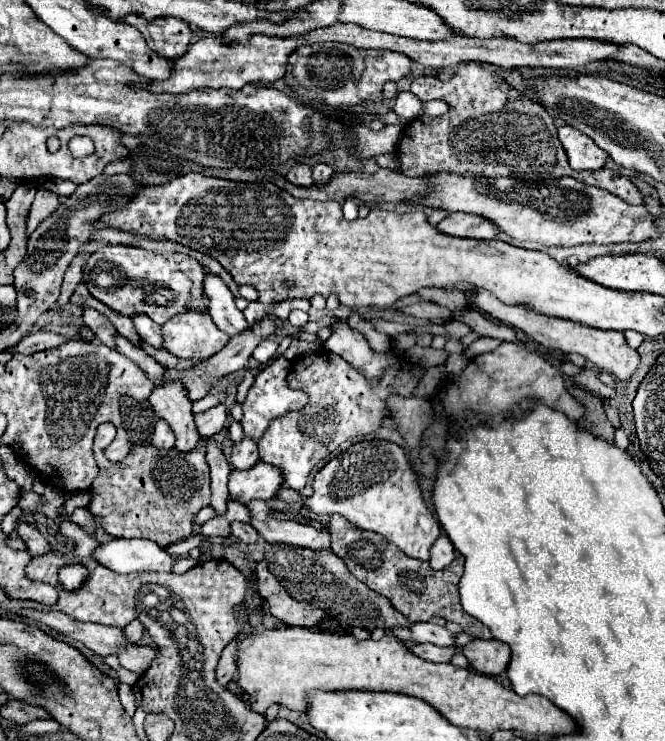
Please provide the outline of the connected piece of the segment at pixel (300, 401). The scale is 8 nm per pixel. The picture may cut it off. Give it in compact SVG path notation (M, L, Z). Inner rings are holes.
M279 357L273 365L269 365L263 373L257 375L257 379L255 379L247 393L245 403L243 403L245 417L241 419L241 425L243 425L245 435L253 437L255 441L261 439L261 435L265 433L265 427L269 425L271 419L275 419L277 415L283 415L283 413L287 413L287 411L301 409L301 407L305 407L305 403L307 403L307 395L305 395L303 391L293 391L293 389L289 389L287 383L285 383L289 365L291 365L289 359Z

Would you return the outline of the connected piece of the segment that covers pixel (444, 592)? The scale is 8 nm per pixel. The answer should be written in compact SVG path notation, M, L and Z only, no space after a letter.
M331 515L329 521L329 533L331 533L331 551L341 557L347 565L347 569L365 583L371 591L387 597L397 611L401 611L409 621L429 621L431 617L443 617L445 621L455 621L463 627L465 633L477 637L477 639L493 639L491 631L473 619L459 603L459 579L463 575L463 559L461 555L451 561L443 571L433 571L427 563L417 561L413 557L407 557L397 545L389 543L385 537L373 531L365 531L359 527L353 527L343 515Z

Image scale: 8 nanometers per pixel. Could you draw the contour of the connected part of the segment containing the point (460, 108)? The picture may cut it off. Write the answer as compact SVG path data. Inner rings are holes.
M461 65L459 73L447 83L433 77L417 77L411 83L411 91L421 101L443 99L451 109L439 117L421 115L403 129L397 155L401 159L401 171L407 177L421 177L425 171L457 171L459 175L473 173L491 177L513 175L517 179L573 177L585 185L609 191L629 205L645 205L641 191L617 171L571 169L559 143L555 121L547 109L525 99L501 77L477 65Z

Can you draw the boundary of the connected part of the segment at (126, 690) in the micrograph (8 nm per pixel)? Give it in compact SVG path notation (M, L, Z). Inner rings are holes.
M120 682L120 686L118 686L118 694L124 710L130 717L133 717L137 706L132 687Z

